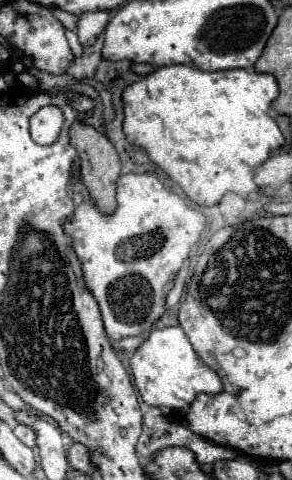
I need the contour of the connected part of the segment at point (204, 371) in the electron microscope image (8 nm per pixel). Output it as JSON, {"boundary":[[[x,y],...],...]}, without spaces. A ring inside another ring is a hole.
{"boundary":[[[179,326],[153,330],[131,356],[131,374],[137,382],[141,398],[149,406],[167,406],[179,410],[189,406],[199,392],[217,394],[223,390],[217,372],[197,360],[185,332]]]}

